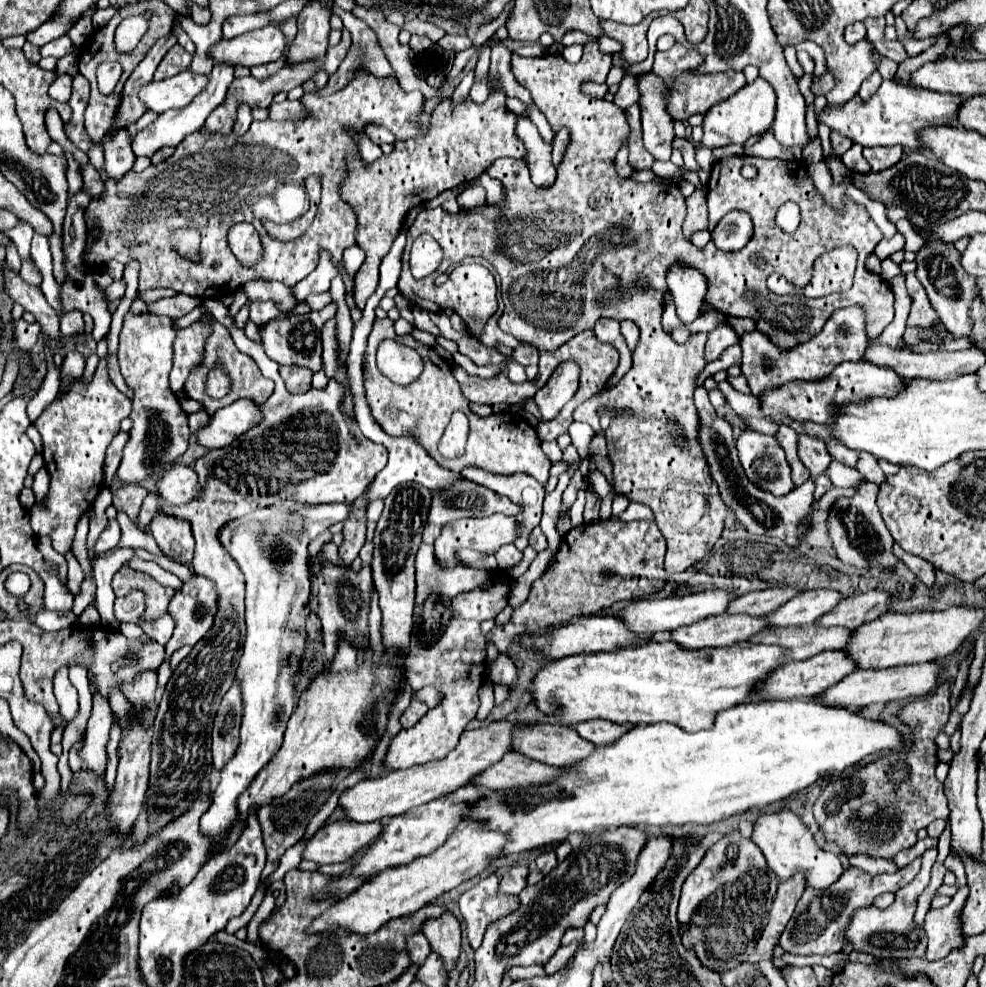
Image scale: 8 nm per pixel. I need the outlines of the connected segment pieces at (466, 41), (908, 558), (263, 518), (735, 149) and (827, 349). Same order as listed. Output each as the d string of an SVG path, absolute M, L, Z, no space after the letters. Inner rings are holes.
M446 34L438 42L438 45L444 50L453 50L458 53L472 46L472 41L464 35Z
M896 544L894 548L896 548L896 556L898 556L898 558L900 558L900 560L918 576L918 580L920 580L924 586L932 588L932 586L936 584L936 572L934 572L934 566L932 566L930 562L918 558L918 556L906 554L898 544Z
M280 502L278 506L260 508L250 512L248 516L226 524L220 532L220 542L230 552L230 556L238 562L240 570L246 576L246 642L240 658L240 666L236 670L236 682L242 692L244 718L240 726L240 746L234 758L220 770L220 782L214 790L214 802L208 812L200 820L200 828L208 838L216 842L216 838L224 838L224 834L238 822L236 798L246 790L246 786L254 780L254 776L270 762L270 758L280 750L282 736L286 730L286 722L296 704L296 686L294 678L298 676L300 666L292 668L292 660L298 664L304 658L304 640L306 640L306 622L312 612L310 608L310 562L308 562L308 544L324 530L328 530L336 522L344 522L350 512L350 504L324 504L324 506L298 506L292 502Z
M727 145L720 148L715 148L713 154L717 160L725 159L732 156L741 156L744 153L744 148L742 145Z
M850 306L836 310L824 328L814 334L810 342L802 342L796 350L780 350L776 344L768 342L758 330L748 332L740 338L742 346L742 376L746 378L754 396L760 396L768 388L778 388L792 380L820 380L826 378L840 362L860 362L864 346L868 346L864 332L864 310L860 306Z

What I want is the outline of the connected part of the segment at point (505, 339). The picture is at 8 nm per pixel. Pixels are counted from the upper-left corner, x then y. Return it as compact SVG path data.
M483 264L495 277L498 286L497 292L497 300L498 300L498 309L495 312L494 316L488 320L488 324L486 324L486 328L484 328L484 334L482 334L482 342L484 345L496 348L496 346L507 346L508 348L515 349L522 342L518 340L518 338L512 338L510 334L504 334L500 328L498 328L498 318L502 315L504 311L504 302L501 297L500 291L500 278L498 274L495 272L494 267L491 264Z

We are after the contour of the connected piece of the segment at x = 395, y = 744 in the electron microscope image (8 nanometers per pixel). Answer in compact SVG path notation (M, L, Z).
M494 572L492 586L488 590L472 590L460 594L452 600L456 610L456 618L444 630L440 638L432 642L432 646L418 644L416 640L410 646L408 654L408 684L412 690L420 690L422 686L434 686L444 694L444 700L434 710L428 710L412 728L402 728L390 742L388 752L384 756L384 766L388 770L410 768L414 764L426 764L430 760L442 760L456 744L462 730L468 722L474 720L478 710L478 690L484 682L484 634L480 624L488 618L496 618L496 614L508 604L510 594L510 578L504 578L500 572Z

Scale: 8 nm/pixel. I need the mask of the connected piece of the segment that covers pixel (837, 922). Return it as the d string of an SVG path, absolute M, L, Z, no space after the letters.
M916 858L908 866L896 870L894 874L878 874L878 876L870 876L868 872L850 866L842 872L842 876L832 886L828 886L828 890L806 888L802 898L796 904L796 910L794 910L786 930L780 936L782 948L794 950L794 954L832 954L832 952L842 950L844 926L848 926L846 918L852 918L852 914L860 908L872 906L872 900L876 896L900 890L918 872L920 872L920 858Z

